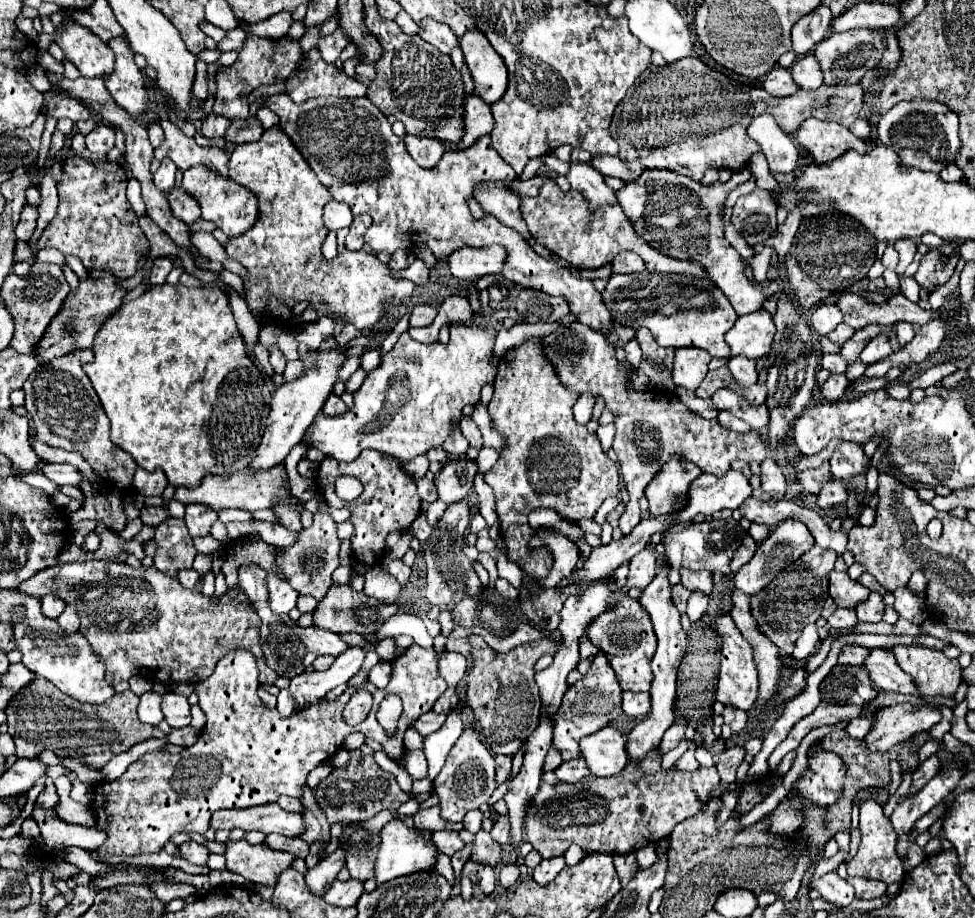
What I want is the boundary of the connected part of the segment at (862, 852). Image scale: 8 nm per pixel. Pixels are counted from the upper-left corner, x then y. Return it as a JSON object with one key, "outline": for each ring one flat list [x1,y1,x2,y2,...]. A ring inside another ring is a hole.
{"outline":[[872,798,860,806,860,834,862,834,862,842,860,842,856,858,848,862,848,874,882,880,886,884,898,882,904,876,904,868,900,858,896,856,896,832,892,828,890,818,884,816,882,806]]}

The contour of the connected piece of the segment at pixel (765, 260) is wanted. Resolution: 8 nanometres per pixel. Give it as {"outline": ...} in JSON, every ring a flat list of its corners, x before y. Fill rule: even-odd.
{"outline":[[744,168,728,182,714,182,710,186,704,186,702,182,694,182,688,176,670,172,670,170,642,170,640,178,636,182,626,182,618,192,618,204,622,206,628,220,632,220,632,226,636,228,636,234,644,238,652,248,658,252,664,252,666,256,672,256,674,260,692,260,698,262,708,278,728,296,738,316,756,312,762,308,766,298,778,292,778,284,764,284,762,288,754,286,744,276,744,266,749,265,753,269,754,278,763,283,767,280,767,272,771,262,773,249,765,246,761,253,754,257,744,259,724,238,724,202,728,194,742,182,750,178,750,170],[668,218,682,218,678,228,668,228]]}

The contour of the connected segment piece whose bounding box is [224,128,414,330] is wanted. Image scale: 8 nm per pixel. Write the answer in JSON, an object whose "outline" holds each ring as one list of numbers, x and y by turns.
{"outline":[[270,128,262,134,262,138,254,144,240,144,234,148,228,160,228,176,248,188,258,198,258,220,256,224,224,244,224,250,232,260,238,260,246,268,244,282,244,300,250,312,260,320,260,324,280,324,282,328,290,330,302,324,318,322,322,316,328,318,342,318,344,322,354,324,356,328,370,328,374,326,386,312,398,306,402,300,410,298,414,292,414,282,410,280,396,280,390,274,390,268,382,264,376,256,360,250,352,252,345,247,345,236,349,228,342,228,336,232,338,255,331,261,324,260,320,248,328,234,328,228,322,222,322,210,332,200,330,192,316,180,316,174,308,166,308,162,300,156,292,140,280,130]]}

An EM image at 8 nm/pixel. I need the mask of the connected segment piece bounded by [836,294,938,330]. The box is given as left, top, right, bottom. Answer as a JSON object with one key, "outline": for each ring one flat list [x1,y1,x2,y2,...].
{"outline":[[842,294,836,306,842,310,844,322,854,330,864,328,866,324,896,324,898,320,916,322,922,326,938,314,922,310,918,304,906,300,902,294,892,296,886,304,876,304,858,294]]}

